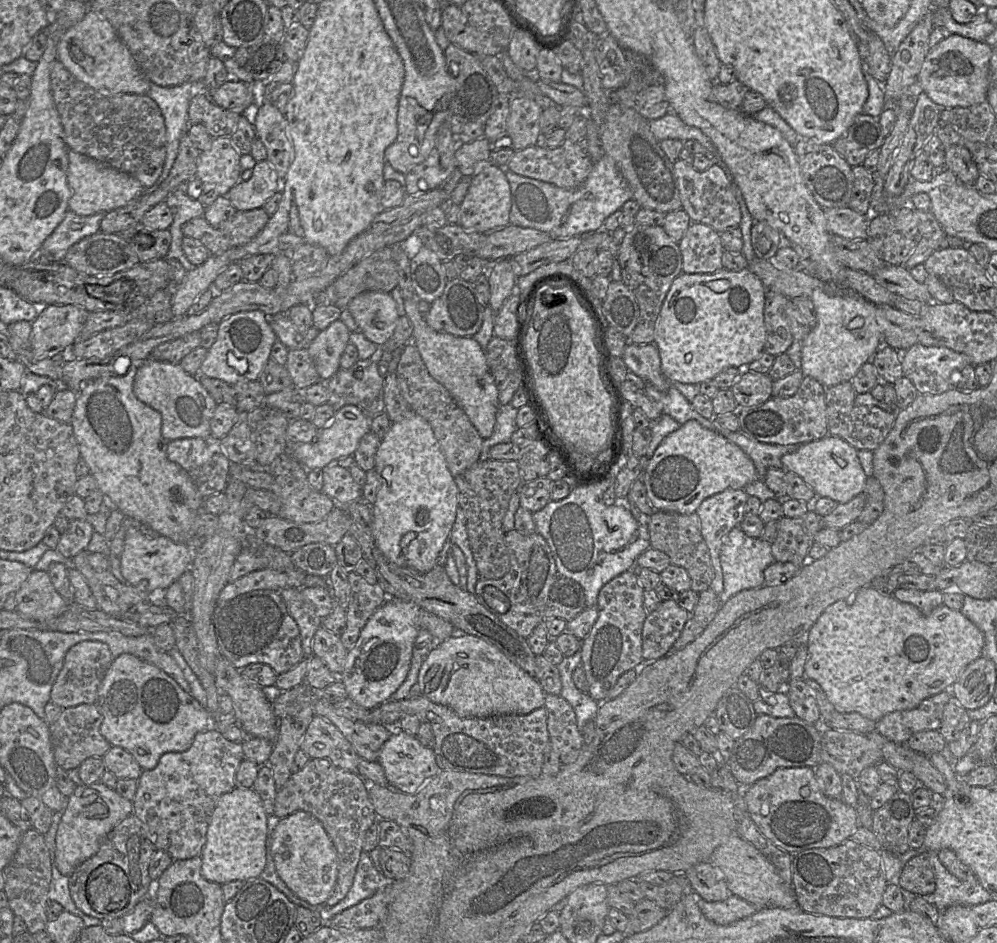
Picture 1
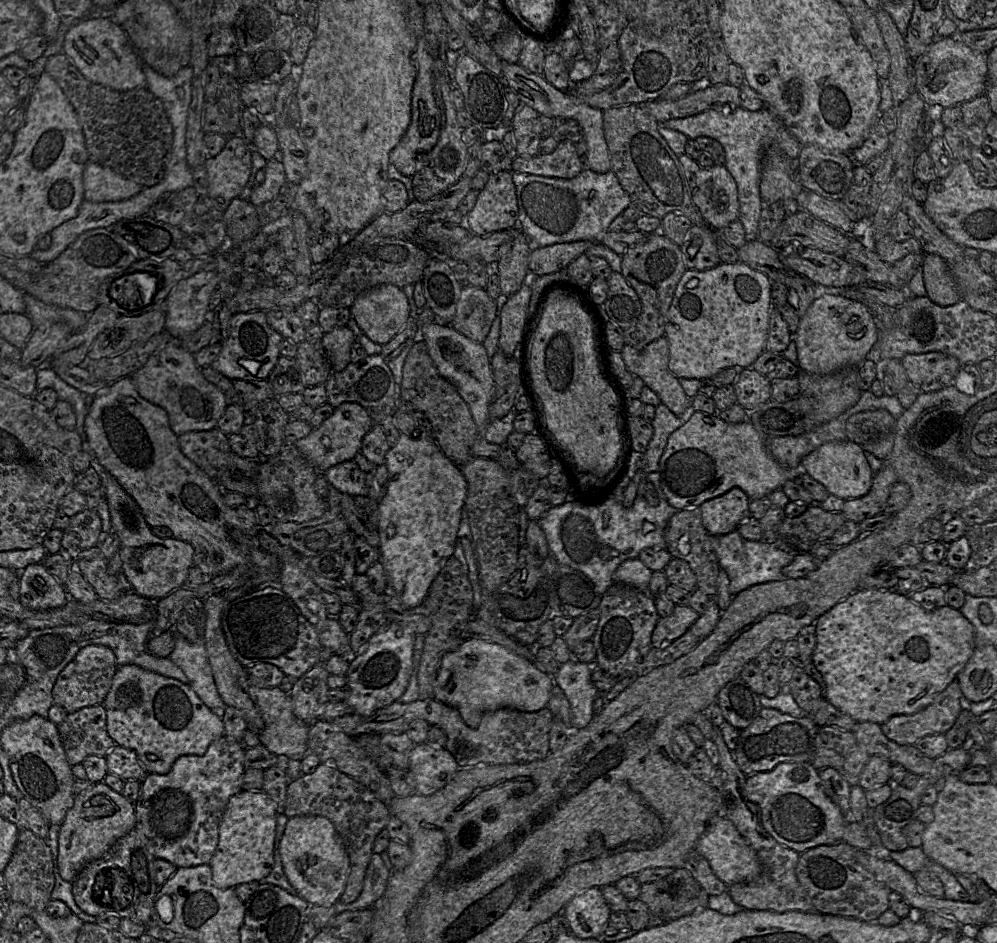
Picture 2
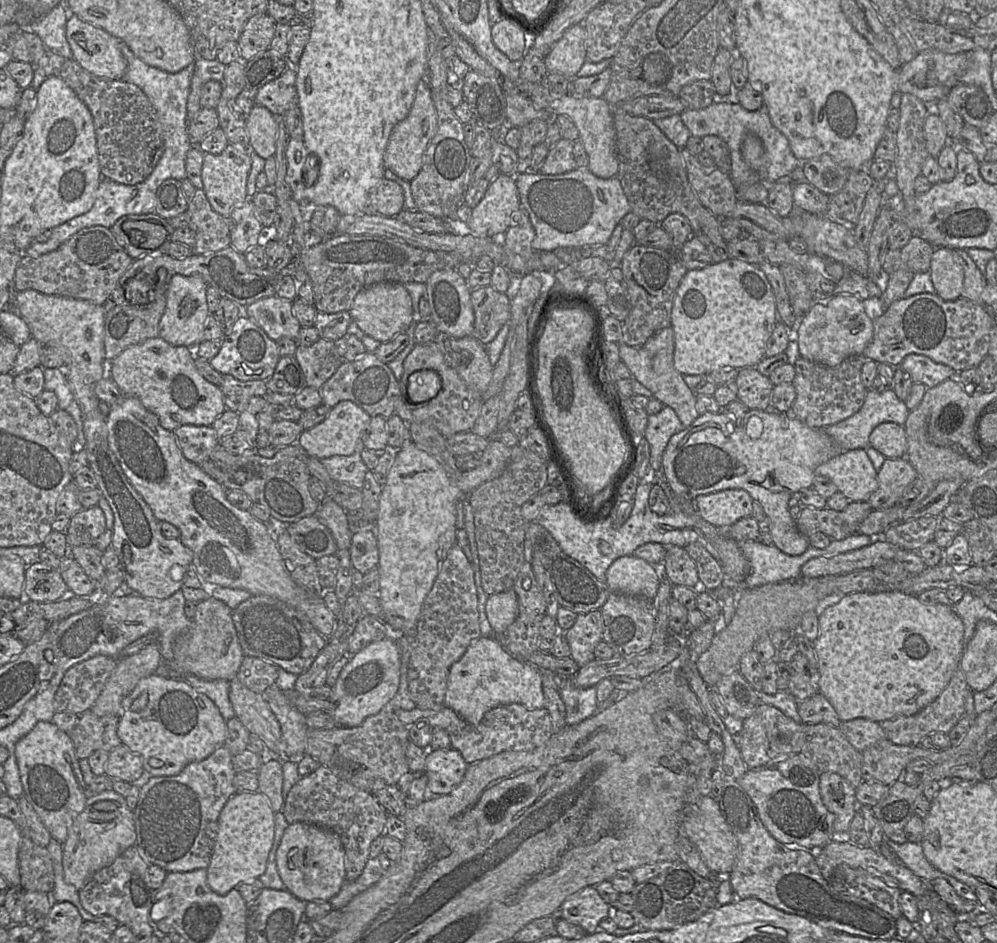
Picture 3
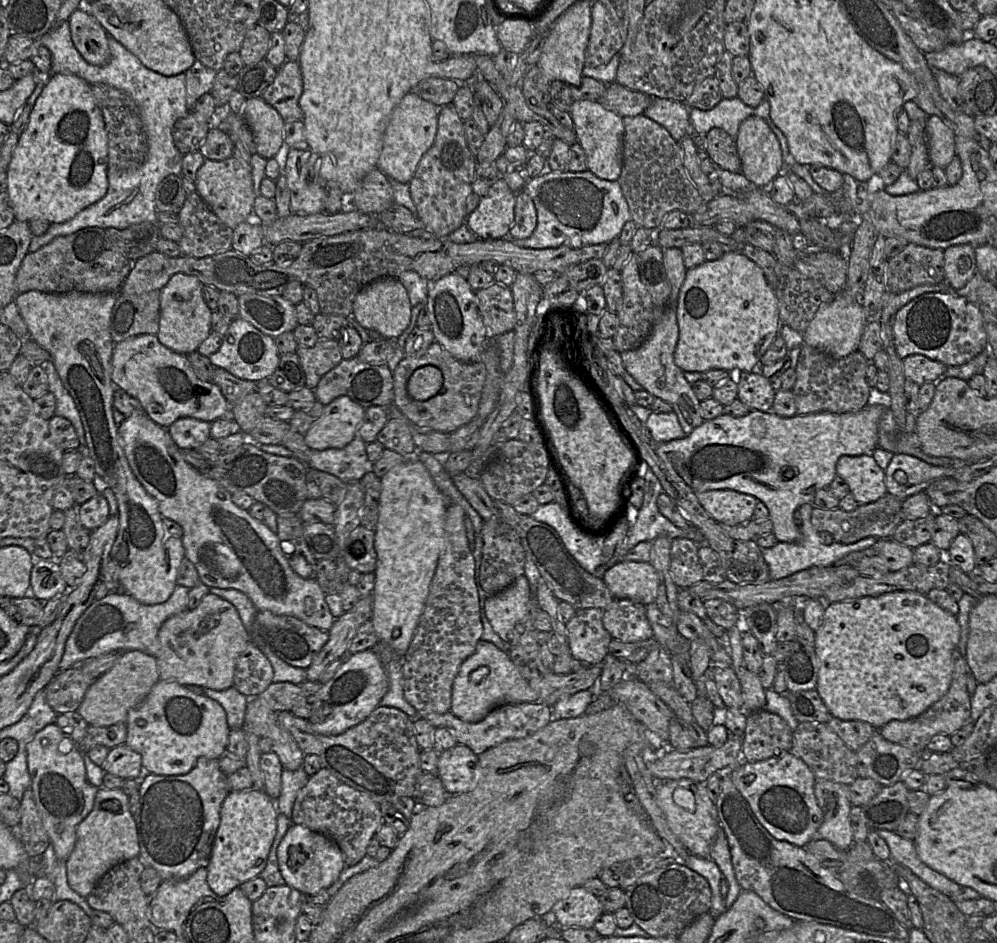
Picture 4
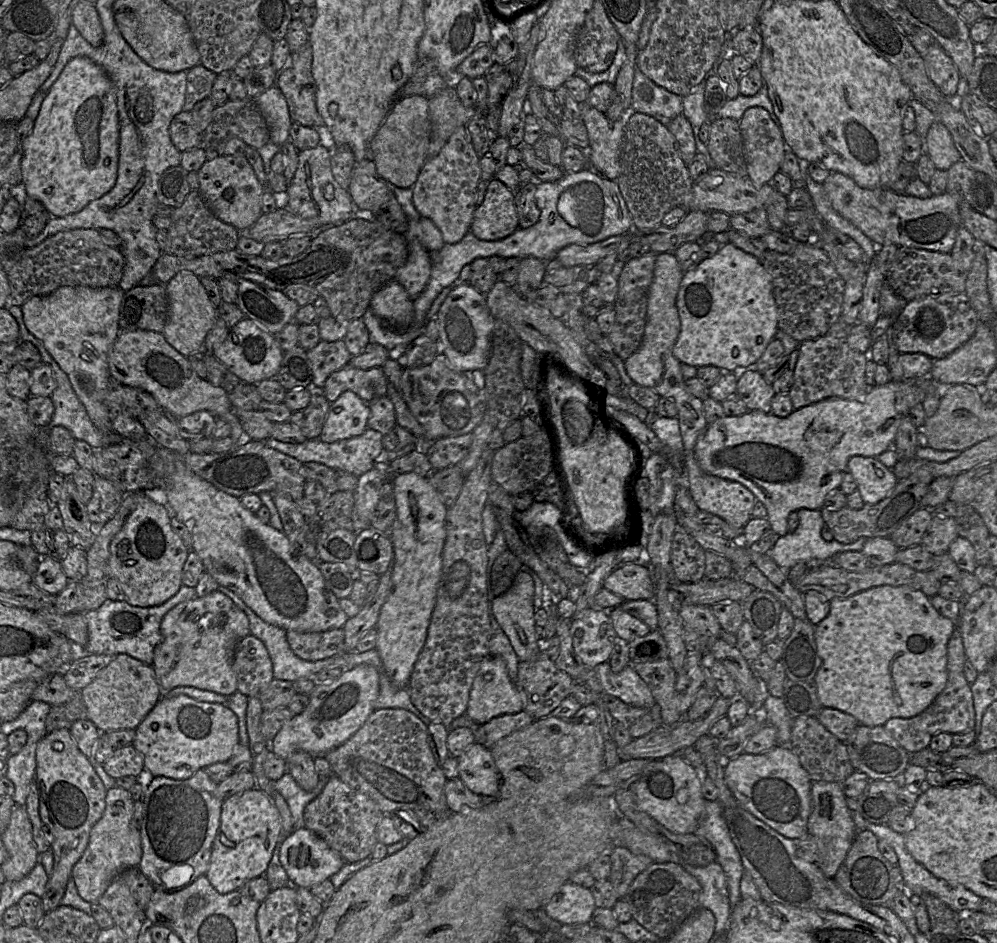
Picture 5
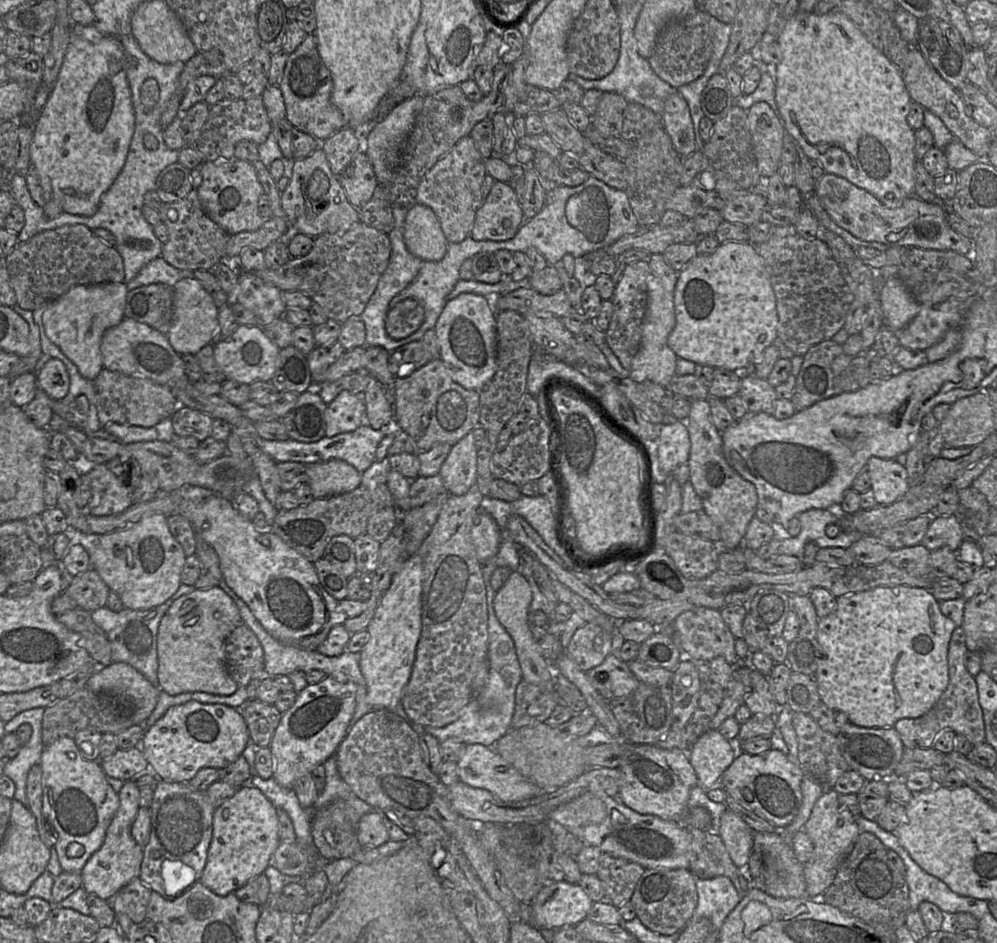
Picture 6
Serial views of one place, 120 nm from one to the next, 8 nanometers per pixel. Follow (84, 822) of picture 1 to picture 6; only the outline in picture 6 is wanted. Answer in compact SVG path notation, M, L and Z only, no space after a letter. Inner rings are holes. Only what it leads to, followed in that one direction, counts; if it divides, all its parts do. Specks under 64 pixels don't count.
M125 781L118 793L120 805L109 827L102 846L92 854L81 870L82 887L87 894L108 900L132 880L139 878L143 859L143 848L131 835L131 826L139 807L140 789L132 782Z

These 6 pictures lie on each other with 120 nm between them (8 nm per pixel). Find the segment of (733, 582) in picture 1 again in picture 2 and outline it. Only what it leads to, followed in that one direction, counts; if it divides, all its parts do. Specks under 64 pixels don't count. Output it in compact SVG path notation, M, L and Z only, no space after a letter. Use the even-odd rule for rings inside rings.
M737 530L726 535L711 536L711 542L720 567L728 575L729 591L733 596L754 585L784 580L782 569L798 554L779 540L779 536L774 544L765 544L762 541L747 540Z

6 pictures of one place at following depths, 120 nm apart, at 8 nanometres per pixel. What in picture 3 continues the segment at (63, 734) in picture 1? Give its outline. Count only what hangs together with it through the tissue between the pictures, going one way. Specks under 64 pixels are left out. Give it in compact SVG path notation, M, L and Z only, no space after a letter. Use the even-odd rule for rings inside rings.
M91 710L79 715L74 729L69 733L76 756L88 759L96 750L112 751L121 743L117 735L119 717L97 716Z

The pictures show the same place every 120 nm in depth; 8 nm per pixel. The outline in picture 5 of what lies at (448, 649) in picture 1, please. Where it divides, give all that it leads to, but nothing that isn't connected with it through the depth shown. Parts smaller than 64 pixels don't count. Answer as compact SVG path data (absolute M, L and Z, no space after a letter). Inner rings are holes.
M488 655L479 664L478 674L470 690L465 715L476 724L484 724L494 717L516 714L525 710L526 702L525 693L520 692L515 682L510 679L504 660L495 655Z

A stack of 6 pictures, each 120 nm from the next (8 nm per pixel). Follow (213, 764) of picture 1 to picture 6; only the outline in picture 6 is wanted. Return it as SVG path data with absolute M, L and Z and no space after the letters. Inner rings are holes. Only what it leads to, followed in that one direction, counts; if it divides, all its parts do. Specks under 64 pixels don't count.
M158 780L153 788L153 799L149 809L151 831L149 841L143 848L139 878L151 891L163 898L175 898L176 896L169 897L165 893L161 865L165 860L180 861L192 867L196 881L200 880L212 839L215 807L211 804L206 791L192 791L186 783Z

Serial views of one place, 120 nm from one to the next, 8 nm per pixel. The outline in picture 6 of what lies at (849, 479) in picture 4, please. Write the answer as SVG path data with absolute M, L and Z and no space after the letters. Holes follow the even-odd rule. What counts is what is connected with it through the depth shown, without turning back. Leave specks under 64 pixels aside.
M870 457L865 469L868 471L870 488L878 505L894 503L910 488L905 466L895 459Z

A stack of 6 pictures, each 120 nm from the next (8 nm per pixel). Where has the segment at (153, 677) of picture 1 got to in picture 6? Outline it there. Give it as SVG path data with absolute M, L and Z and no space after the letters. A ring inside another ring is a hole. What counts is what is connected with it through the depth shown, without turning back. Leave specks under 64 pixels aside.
M188 701L172 706L148 730L144 731L140 748L149 763L149 770L161 781L188 783L200 769L222 769L235 762L250 743L248 727L239 711L224 704Z

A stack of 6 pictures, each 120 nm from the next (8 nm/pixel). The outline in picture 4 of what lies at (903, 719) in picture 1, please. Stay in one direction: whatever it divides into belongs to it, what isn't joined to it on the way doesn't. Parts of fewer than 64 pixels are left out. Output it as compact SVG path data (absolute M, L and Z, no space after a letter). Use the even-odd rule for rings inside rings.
M958 646L952 653L952 660L953 674L947 693L919 716L908 720L892 720L884 725L879 732L886 740L912 751L922 751L927 749L927 744L933 736L937 734L951 736L969 722L971 695L967 692L966 685L969 668Z

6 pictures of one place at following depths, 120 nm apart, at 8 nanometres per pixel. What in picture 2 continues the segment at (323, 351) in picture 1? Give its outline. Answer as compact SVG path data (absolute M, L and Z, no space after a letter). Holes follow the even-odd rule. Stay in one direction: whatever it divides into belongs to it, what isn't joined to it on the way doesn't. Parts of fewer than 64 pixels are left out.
M347 326L323 334L321 343L333 372L344 370L350 363L350 350L354 341L356 336Z

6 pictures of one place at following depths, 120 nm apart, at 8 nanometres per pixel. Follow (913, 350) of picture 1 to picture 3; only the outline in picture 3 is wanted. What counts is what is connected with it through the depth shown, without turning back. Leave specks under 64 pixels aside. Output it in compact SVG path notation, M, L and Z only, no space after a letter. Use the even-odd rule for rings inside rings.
M920 354L907 355L899 366L910 375L914 383L921 383L927 388L935 387L956 376L951 367Z

